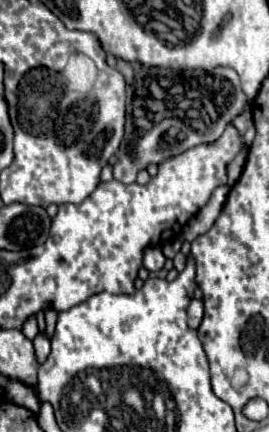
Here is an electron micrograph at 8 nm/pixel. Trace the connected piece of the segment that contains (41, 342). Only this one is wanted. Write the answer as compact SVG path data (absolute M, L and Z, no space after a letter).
M37 335L35 337L35 341L33 341L33 347L35 347L35 355L37 355L37 363L41 365L41 363L45 363L45 359L49 357L49 339L45 337L45 335Z

